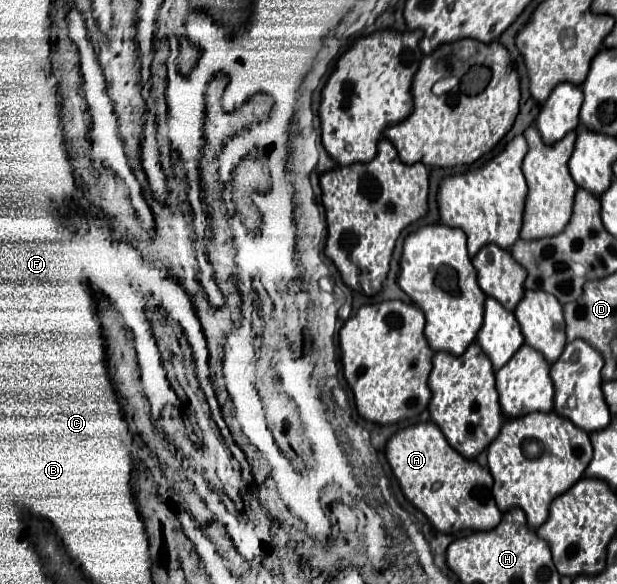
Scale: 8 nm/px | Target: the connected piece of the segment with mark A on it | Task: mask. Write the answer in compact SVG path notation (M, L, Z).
M415 424L397 432L387 444L387 460L397 476L403 494L431 520L439 532L459 530L491 530L501 522L501 510L493 500L493 476L473 460L457 454L431 424Z

